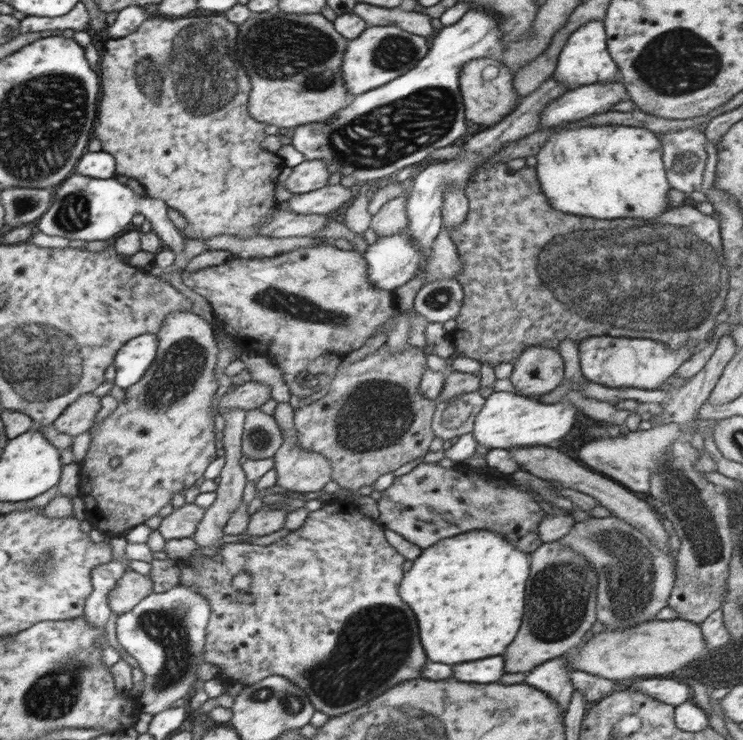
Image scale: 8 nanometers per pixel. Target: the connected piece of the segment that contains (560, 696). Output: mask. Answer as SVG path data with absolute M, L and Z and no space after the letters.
M556 657L533 668L533 672L529 672L523 682L547 693L561 708L566 709L574 690L569 672L567 666L565 666L565 660Z

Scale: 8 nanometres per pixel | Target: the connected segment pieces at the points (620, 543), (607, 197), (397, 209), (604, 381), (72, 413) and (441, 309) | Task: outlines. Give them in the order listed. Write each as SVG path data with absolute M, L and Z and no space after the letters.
M612 515L606 518L589 518L582 522L574 522L563 537L557 540L561 547L573 550L577 555L585 556L585 560L596 570L596 620L608 630L623 630L637 624L654 619L661 608L668 606L673 587L677 580L677 564L672 564L672 557L657 549L655 544L634 528L627 520L620 520Z
M565 123L559 124L561 128L553 131L536 155L536 176L540 182L540 188L544 196L549 198L552 207L559 212L569 215L593 217L599 220L615 220L615 218L643 218L655 220L665 211L671 208L667 203L667 190L671 188L667 179L667 170L664 168L663 152L660 142L655 138L655 133L649 129L635 128L633 125L601 124L601 126L589 124L581 128L567 128Z
M408 194L399 196L399 198L391 198L372 215L368 227L379 238L397 234L399 230L403 230L408 226L408 214L405 209L406 202L408 202Z
M592 336L578 341L577 346L582 375L595 384L609 388L655 390L692 355L685 345L669 349L661 342L639 337Z
M93 393L83 394L55 422L59 432L79 438L88 434L95 426L95 418L101 410L101 397Z
M435 280L415 293L411 308L429 323L455 319L463 300L462 287L453 280Z

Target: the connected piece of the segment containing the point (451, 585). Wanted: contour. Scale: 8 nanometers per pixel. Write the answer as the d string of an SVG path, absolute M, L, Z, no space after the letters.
M473 530L440 540L432 544L427 549L423 549L413 560L411 570L405 572L405 584L400 584L401 596L405 596L405 604L417 612L417 620L421 620L421 644L425 644L425 652L429 652L431 662L443 662L443 664L457 664L457 662L467 662L467 660L479 660L487 656L497 656L505 650L505 646L513 640L517 634L517 628L521 624L521 614L523 614L523 588L525 588L525 578L529 574L529 554L525 554L516 548L506 537L487 530Z

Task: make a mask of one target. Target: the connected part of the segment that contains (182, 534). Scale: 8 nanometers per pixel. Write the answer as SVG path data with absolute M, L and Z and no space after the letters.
M185 503L161 520L159 531L164 540L192 537L203 514L201 506Z

